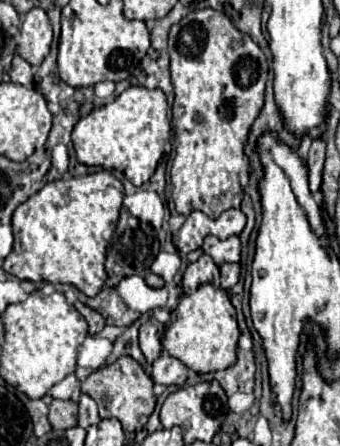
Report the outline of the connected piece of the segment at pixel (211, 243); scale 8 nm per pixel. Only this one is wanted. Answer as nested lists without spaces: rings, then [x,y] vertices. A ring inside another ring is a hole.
[[[209,235],[205,237],[201,249],[205,251],[205,255],[209,255],[217,265],[223,265],[223,263],[237,263],[239,261],[239,255],[241,255],[241,243],[239,243],[239,237],[229,237],[225,241]]]

